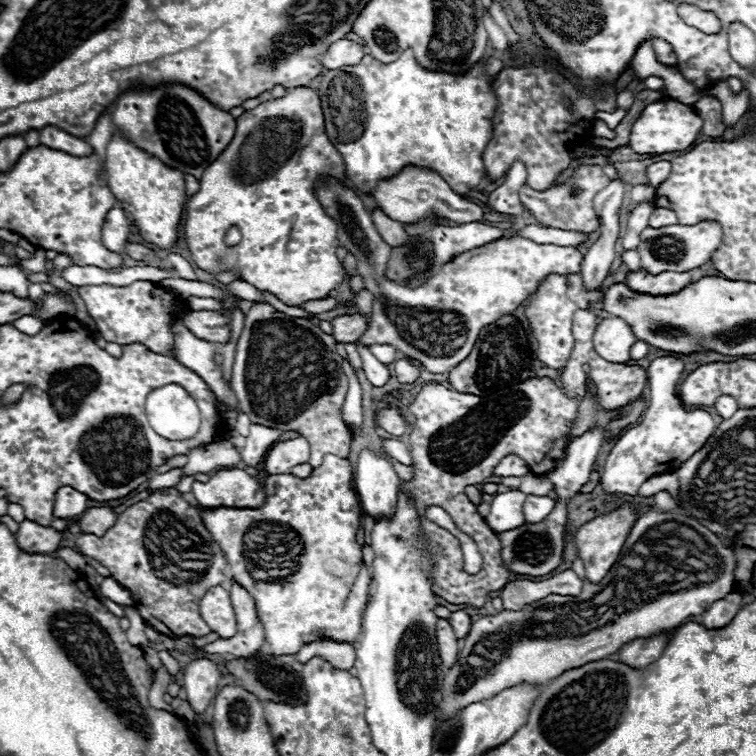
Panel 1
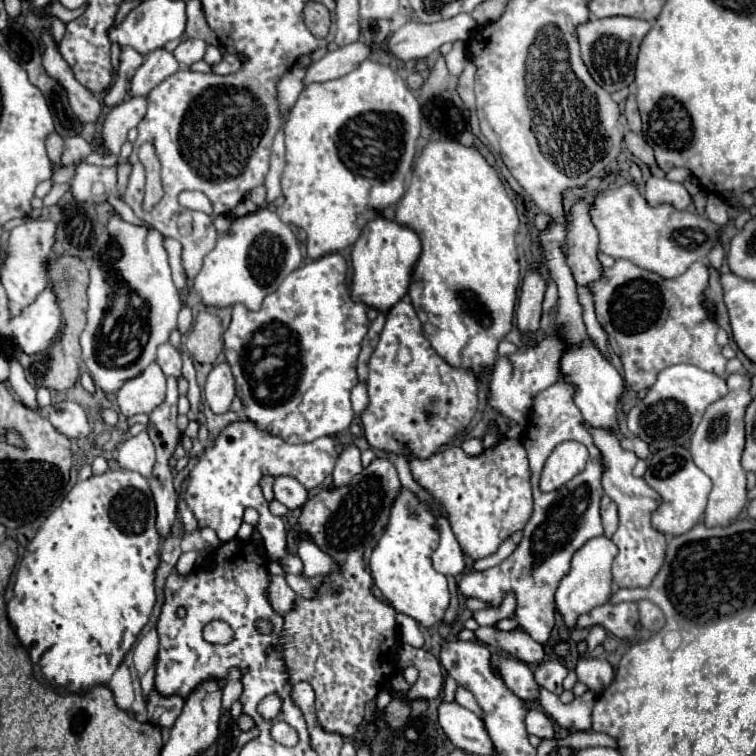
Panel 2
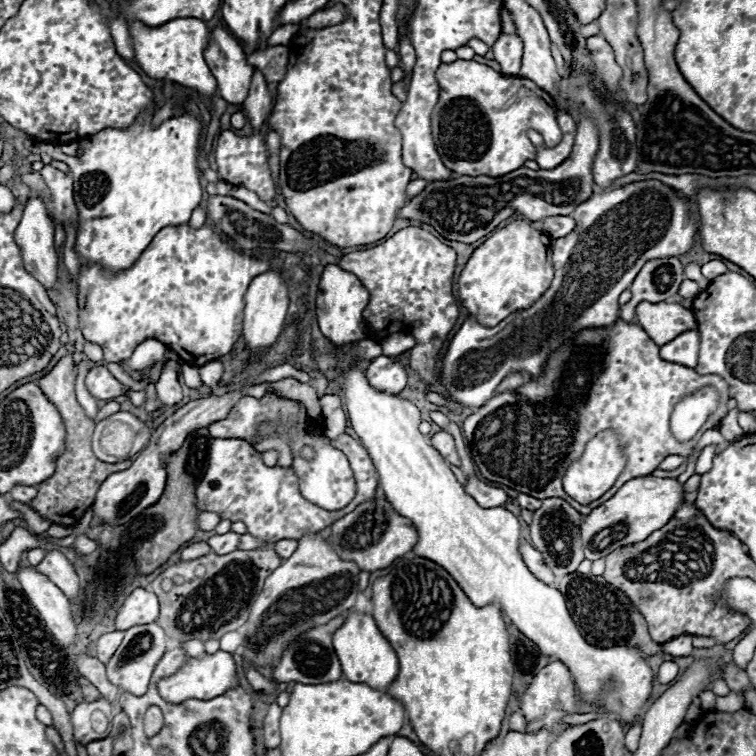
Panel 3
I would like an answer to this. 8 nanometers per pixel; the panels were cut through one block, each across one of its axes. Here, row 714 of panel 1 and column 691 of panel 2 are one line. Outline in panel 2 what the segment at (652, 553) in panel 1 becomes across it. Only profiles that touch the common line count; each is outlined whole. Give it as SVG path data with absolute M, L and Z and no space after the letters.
M734 372L726 378L728 394L714 402L702 416L702 422L698 424L696 432L690 440L690 452L694 458L694 464L710 476L712 480L712 492L708 496L708 506L704 514L706 526L726 526L732 520L738 518L740 510L746 506L746 472L740 466L740 456L744 450L746 430L744 430L744 412L748 404L752 402L750 396L750 376L744 372Z

